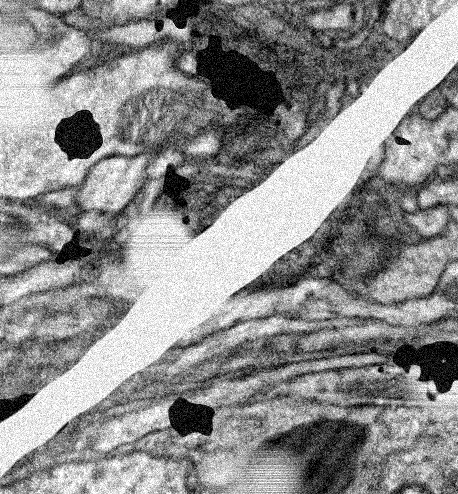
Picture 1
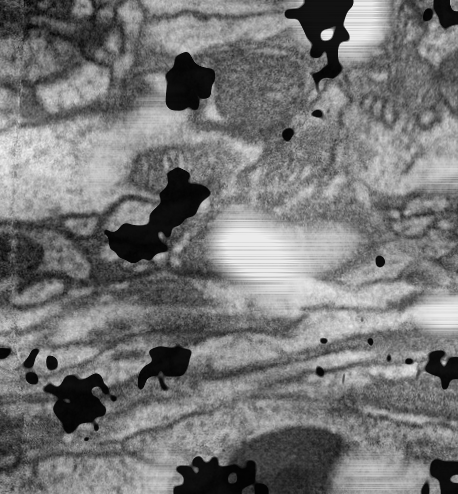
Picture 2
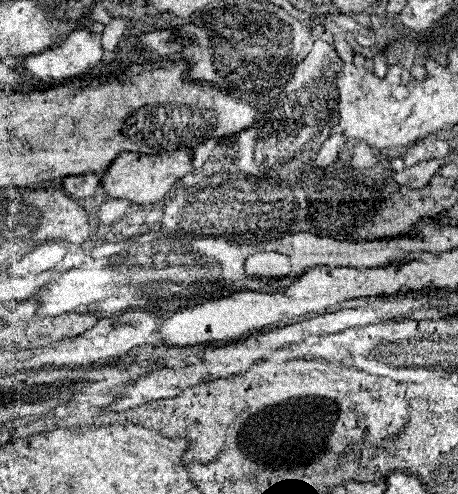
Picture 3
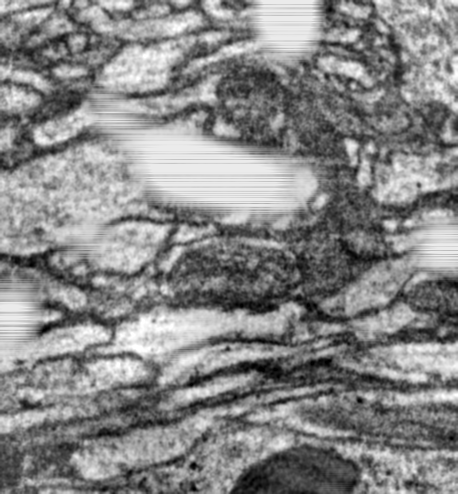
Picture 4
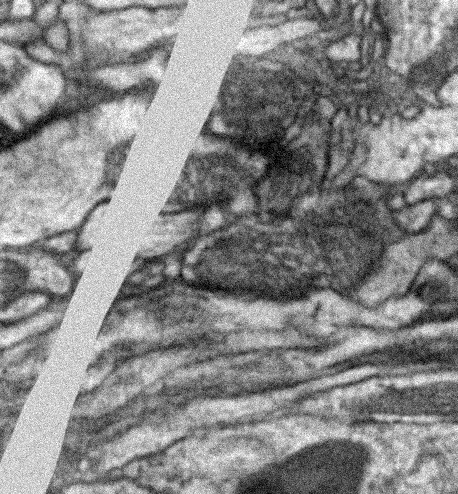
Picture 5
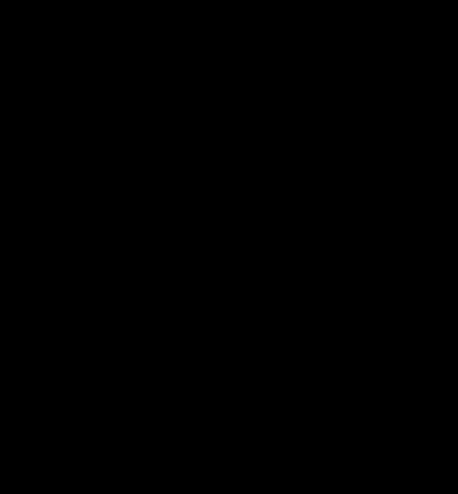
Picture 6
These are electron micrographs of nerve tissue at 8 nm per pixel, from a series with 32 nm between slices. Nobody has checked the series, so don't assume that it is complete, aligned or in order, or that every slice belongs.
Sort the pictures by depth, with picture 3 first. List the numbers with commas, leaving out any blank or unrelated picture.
3, 2, 5, 1, 4

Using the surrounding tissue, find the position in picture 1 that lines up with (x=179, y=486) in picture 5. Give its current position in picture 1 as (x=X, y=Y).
(x=202, y=456)

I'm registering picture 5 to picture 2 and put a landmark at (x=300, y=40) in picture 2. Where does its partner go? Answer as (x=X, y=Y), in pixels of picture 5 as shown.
(x=293, y=54)

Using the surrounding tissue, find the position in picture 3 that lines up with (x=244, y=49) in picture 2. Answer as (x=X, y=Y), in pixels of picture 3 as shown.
(x=234, y=4)

